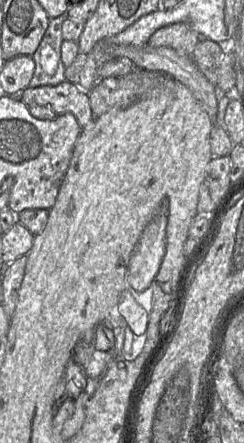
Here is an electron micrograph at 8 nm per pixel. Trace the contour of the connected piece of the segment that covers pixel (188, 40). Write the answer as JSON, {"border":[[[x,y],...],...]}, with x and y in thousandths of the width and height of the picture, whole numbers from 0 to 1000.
{"border":[[[717,52],[639,68],[607,88],[619,106],[697,106],[787,126],[824,81],[762,52]]]}

